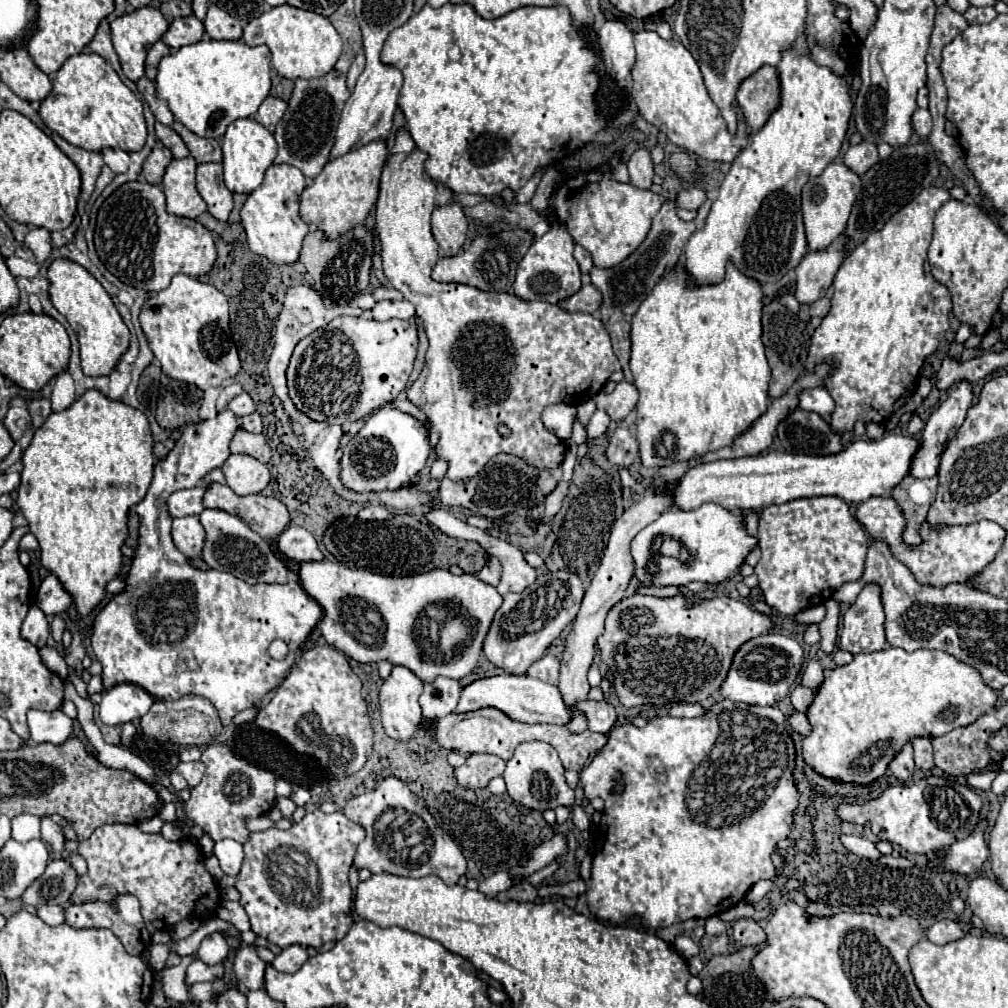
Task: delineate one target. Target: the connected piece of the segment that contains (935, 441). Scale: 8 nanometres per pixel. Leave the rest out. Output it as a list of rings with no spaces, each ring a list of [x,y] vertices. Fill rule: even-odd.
[[[960,381],[960,383],[950,391],[950,395],[946,397],[946,401],[930,415],[926,427],[922,429],[922,439],[920,439],[922,445],[920,445],[920,451],[916,453],[916,457],[914,457],[914,461],[912,461],[910,475],[918,477],[918,479],[931,478],[937,475],[940,455],[942,455],[942,451],[946,449],[946,445],[950,443],[950,439],[956,435],[958,427],[962,425],[962,421],[964,421],[964,417],[966,417],[966,411],[968,411],[968,407],[970,407],[970,403],[972,403],[972,397],[974,397],[974,395],[972,395],[972,385],[970,385],[970,381]]]

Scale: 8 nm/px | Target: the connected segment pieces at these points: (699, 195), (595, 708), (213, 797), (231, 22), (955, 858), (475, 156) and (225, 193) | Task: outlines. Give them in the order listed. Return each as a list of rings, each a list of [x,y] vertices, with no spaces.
[[[690,187],[690,189],[678,189],[678,193],[672,195],[682,209],[698,209],[706,199],[706,191],[700,187]]]
[[[582,701],[576,707],[586,713],[590,731],[608,733],[614,727],[614,723],[616,723],[616,711],[606,701],[600,701],[600,703],[596,703],[596,701]]]
[[[220,743],[202,751],[202,763],[206,765],[206,773],[202,781],[190,789],[190,799],[186,801],[188,821],[200,825],[214,841],[232,837],[238,843],[244,843],[250,835],[244,819],[264,815],[274,807],[274,773],[250,765],[248,761],[236,757],[228,745]]]
[[[210,5],[206,19],[204,19],[204,31],[210,39],[230,39],[236,41],[242,37],[242,23],[234,17],[230,17],[226,11]]]
[[[978,823],[968,839],[956,841],[946,851],[944,867],[960,875],[974,875],[982,863],[988,859],[988,845],[984,839],[986,823]]]
[[[446,3],[440,9],[432,9],[430,5],[424,5],[402,27],[394,29],[388,35],[380,59],[384,65],[396,67],[404,75],[404,85],[400,91],[398,107],[404,113],[406,129],[408,129],[412,141],[416,143],[416,147],[422,153],[428,155],[424,161],[424,171],[434,181],[440,181],[446,187],[450,187],[454,193],[476,193],[476,195],[488,197],[488,195],[498,195],[504,187],[518,191],[520,187],[526,185],[526,181],[534,175],[534,171],[538,167],[552,165],[552,163],[564,159],[564,151],[572,153],[574,149],[592,141],[594,135],[600,131],[600,109],[594,101],[594,93],[596,93],[598,81],[600,81],[600,75],[598,75],[600,61],[590,49],[584,47],[582,37],[580,37],[578,29],[572,25],[572,19],[570,19],[570,13],[566,7],[520,7],[498,19],[488,21],[488,19],[482,19],[474,11],[474,7],[468,3],[460,3],[460,5]]]
[[[200,163],[196,167],[196,189],[218,221],[228,221],[232,211],[232,193],[222,179],[222,163]]]

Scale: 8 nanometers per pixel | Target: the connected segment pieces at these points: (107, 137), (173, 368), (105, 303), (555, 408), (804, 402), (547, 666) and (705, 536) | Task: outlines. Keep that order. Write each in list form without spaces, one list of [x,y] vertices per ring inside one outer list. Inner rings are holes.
[[[78,53],[66,59],[56,71],[52,91],[40,103],[38,113],[50,131],[86,151],[102,151],[104,147],[138,151],[146,143],[140,99],[120,81],[112,65],[96,53]]]
[[[182,273],[174,275],[166,289],[152,293],[140,309],[140,327],[162,371],[172,379],[194,383],[202,391],[222,385],[240,371],[240,359],[228,323],[228,299],[224,293]]]
[[[66,257],[54,259],[46,271],[46,277],[50,283],[48,293],[52,305],[68,319],[70,327],[78,335],[80,363],[84,375],[108,375],[130,343],[130,331],[124,325],[112,297],[82,265]]]
[[[566,403],[550,405],[542,413],[542,421],[544,421],[546,429],[552,431],[554,435],[558,435],[564,441],[568,441],[570,435],[572,435],[574,419],[576,419],[576,407],[574,405],[566,405]]]
[[[824,387],[800,391],[798,401],[800,401],[800,407],[804,411],[814,411],[820,417],[828,417],[834,411],[834,399],[830,397],[830,393]]]
[[[544,655],[536,663],[532,663],[530,669],[526,671],[528,677],[536,677],[552,685],[558,683],[558,673],[560,673],[560,659],[556,655]]]
[[[704,503],[702,507],[694,511],[680,511],[680,509],[670,509],[664,511],[654,523],[646,525],[630,543],[630,553],[634,559],[634,577],[638,583],[650,587],[660,587],[660,585],[678,585],[684,587],[690,581],[726,581],[730,575],[738,571],[738,567],[744,563],[744,557],[748,551],[754,549],[758,543],[756,537],[750,537],[746,529],[742,527],[742,517],[736,513],[726,511],[720,505],[714,503]],[[656,537],[672,537],[680,541],[690,551],[688,563],[680,563],[678,559],[672,557],[662,557],[658,559],[652,557],[652,543]]]

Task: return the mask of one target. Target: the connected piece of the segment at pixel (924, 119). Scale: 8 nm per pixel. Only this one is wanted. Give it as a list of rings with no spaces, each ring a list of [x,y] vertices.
[[[916,109],[912,115],[912,125],[918,137],[928,137],[932,131],[932,117],[928,109]]]

